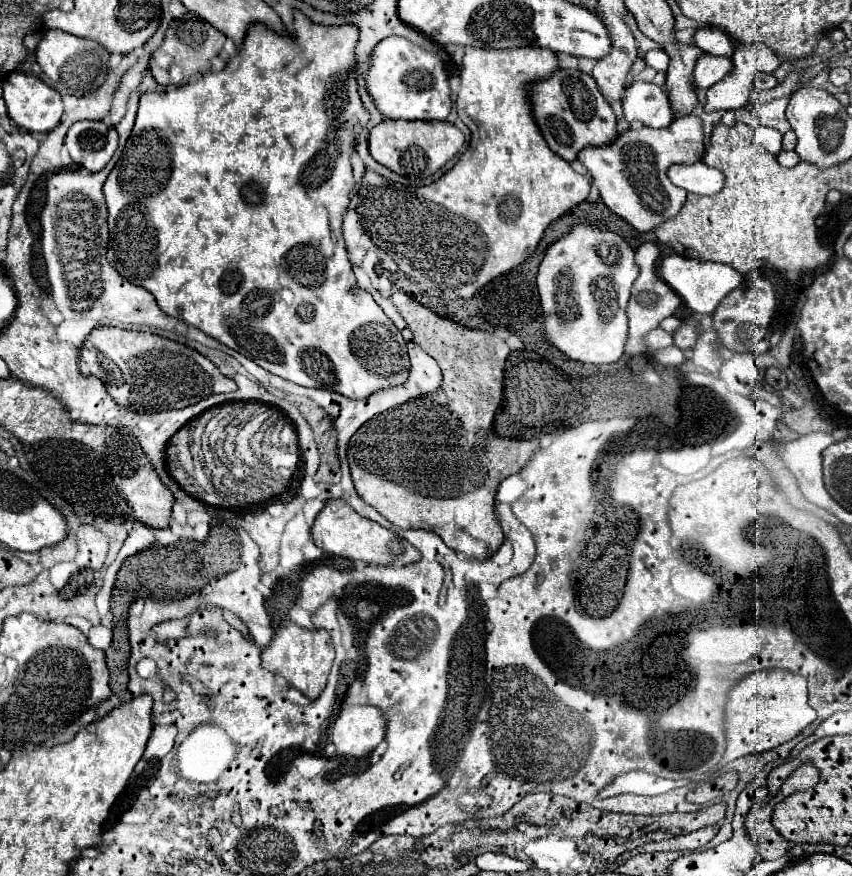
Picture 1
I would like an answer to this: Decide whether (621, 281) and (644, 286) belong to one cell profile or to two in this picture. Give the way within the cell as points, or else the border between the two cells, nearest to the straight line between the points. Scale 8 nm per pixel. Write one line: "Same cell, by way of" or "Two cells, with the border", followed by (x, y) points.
Two cells, with the border (624, 354), (628, 333), (626, 308), (631, 298), (633, 283), (637, 280), (639, 274), (639, 268), (634, 260), (635, 251)

